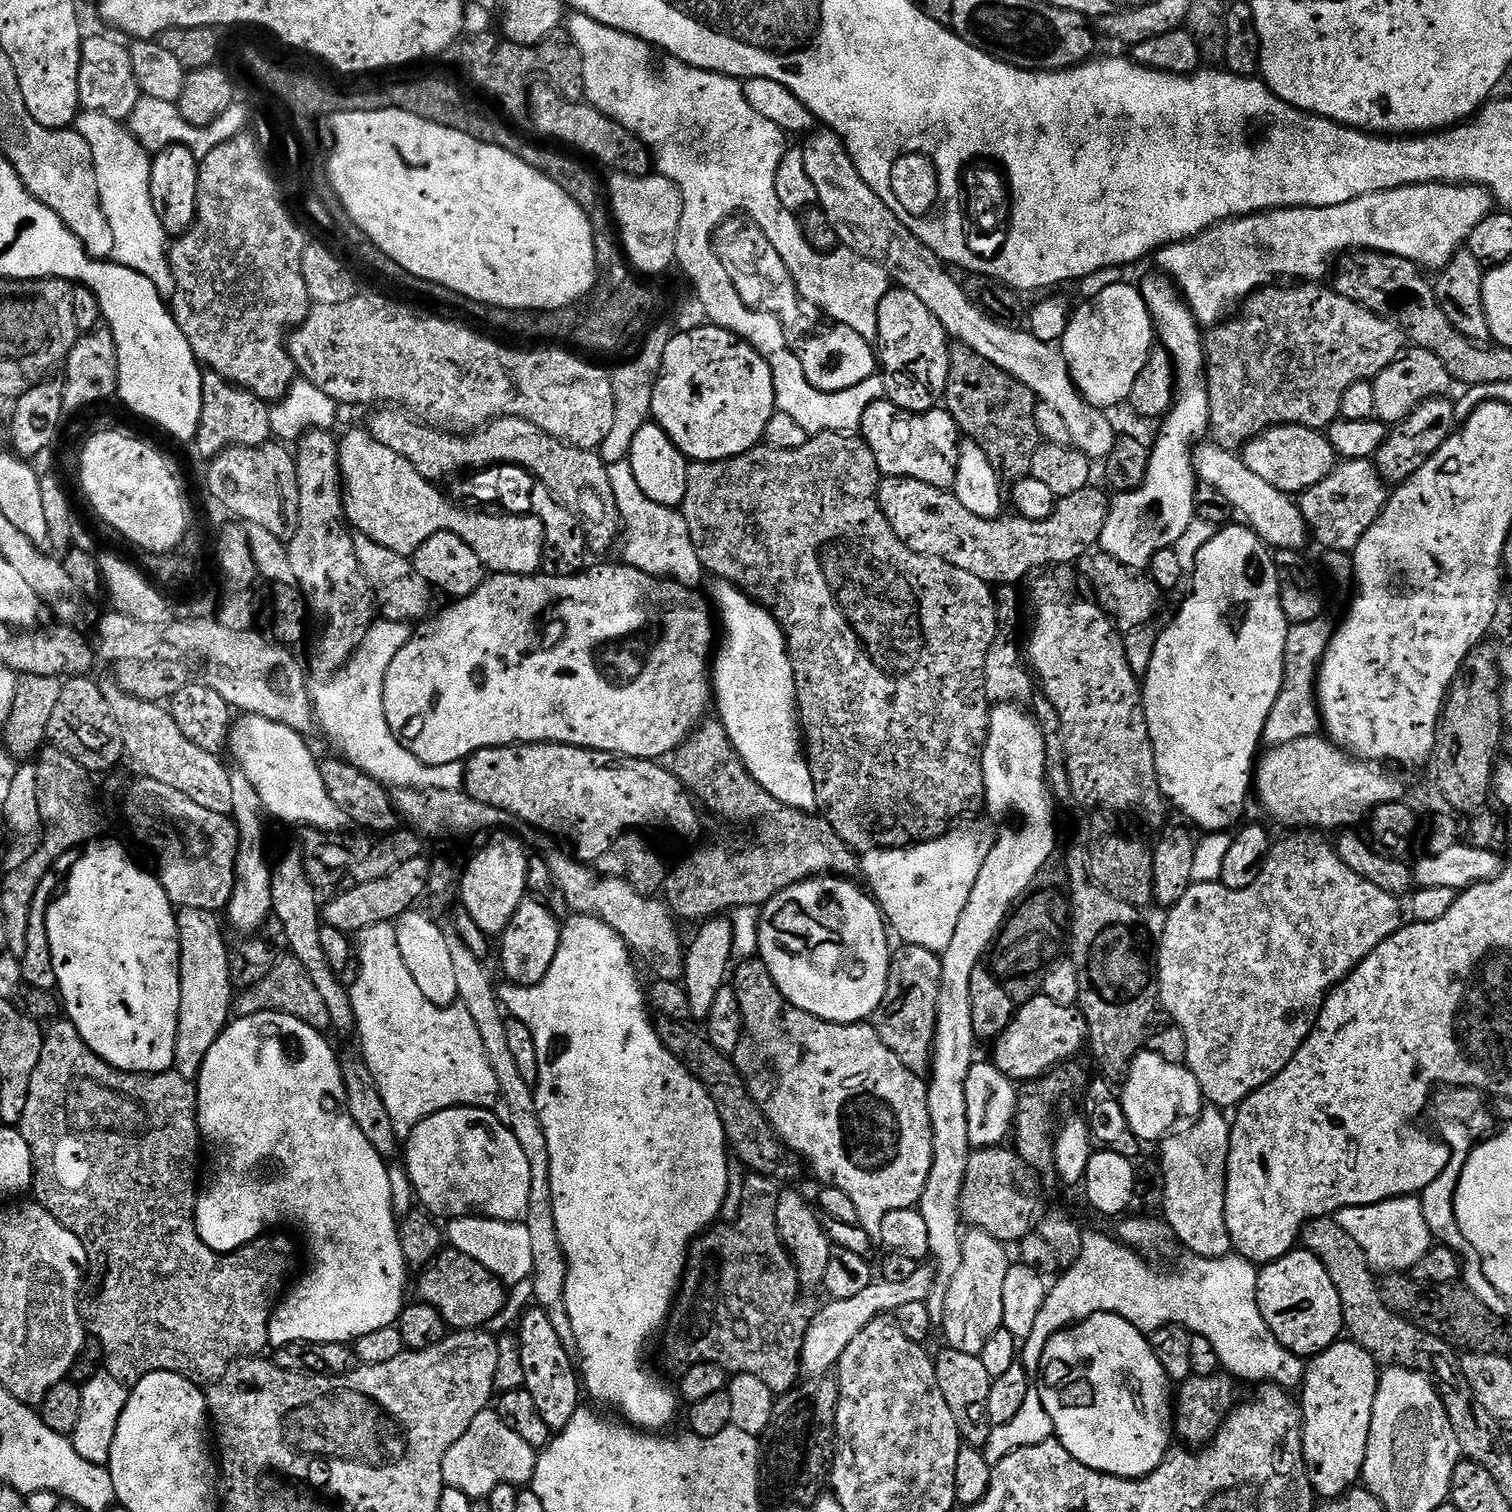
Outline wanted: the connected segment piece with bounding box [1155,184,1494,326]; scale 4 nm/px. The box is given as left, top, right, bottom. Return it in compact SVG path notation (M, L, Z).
M1411 184L1359 196L1338 206L1274 208L1222 220L1196 236L1164 245L1155 253L1156 264L1160 267L1157 269L1167 274L1179 288L1184 303L1196 315L1197 324L1211 326L1225 319L1232 307L1235 309L1247 300L1257 288L1265 287L1271 281L1268 280L1271 276L1292 276L1288 278L1316 282L1324 278L1320 276L1327 272L1329 275L1333 257L1349 250L1385 252L1412 260L1425 269L1442 270L1448 265L1453 253L1467 241L1474 226L1478 226L1478 222L1482 222L1482 218L1486 218L1493 210L1492 193L1479 184Z

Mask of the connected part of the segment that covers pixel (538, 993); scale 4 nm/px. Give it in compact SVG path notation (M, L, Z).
M572 914L563 921L560 929L560 945L558 946L558 954L554 954L554 962L550 962L550 970L546 970L546 978L542 978L542 982L537 984L514 984L511 982L501 983L498 988L498 995L500 997L501 1005L506 1009L507 1015L514 1020L521 1020L526 1026L530 1026L530 1034L534 1034L534 1046L538 1046L538 1078L534 1085L536 1093L536 1109L538 1110L538 1118L542 1122L542 1130L546 1134L546 1146L550 1146L550 1194L552 1195L552 1205L554 1206L554 1226L558 1234L558 1242L564 1251L564 1260L568 1263L568 1277L566 1278L566 1294L565 1300L567 1302L567 1314L570 1318L570 1326L574 1330L574 1338L572 1344L574 1345L575 1355L578 1357L578 1375L582 1381L582 1388L585 1393L588 1392L600 1404L609 1404L612 1408L617 1408L621 1412L619 1415L623 1417L629 1425L635 1426L640 1430L664 1430L667 1424L672 1424L676 1420L676 1404L678 1405L678 1392L675 1387L668 1388L668 1384L660 1376L655 1376L650 1369L644 1368L644 1347L648 1344L648 1339L652 1335L659 1333L661 1329L668 1323L668 1314L672 1310L672 1305L676 1298L676 1293L680 1290L680 1282L684 1275L684 1261L688 1256L688 1245L701 1235L709 1226L717 1223L720 1211L722 1210L723 1200L728 1195L728 1163L730 1161L730 1152L726 1147L724 1138L724 1127L722 1126L722 1118L718 1118L718 1110L714 1110L714 1102L710 1098L710 1094L705 1088L699 1084L697 1080L688 1073L682 1066L682 1062L678 1058L674 1058L674 1054L670 1054L670 1050L666 1050L666 1046L662 1046L662 1042L656 1033L656 1025L650 1019L648 1020L648 1012L650 1013L650 1004L646 999L645 989L640 989L640 980L636 977L636 972L632 969L632 960L634 961L633 953L630 951L624 939L616 935L616 931L608 926L606 922L600 920L598 916L585 916L581 914Z

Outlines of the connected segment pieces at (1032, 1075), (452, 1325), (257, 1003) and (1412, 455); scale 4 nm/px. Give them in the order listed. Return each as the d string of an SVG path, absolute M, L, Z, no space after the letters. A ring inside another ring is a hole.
M1036 994L1033 1000L1026 1001L1024 1005L1021 1003L1017 1007L1016 1015L1012 1017L1010 1024L1006 1026L1002 1035L996 1037L991 1045L993 1048L990 1060L1010 1081L1027 1082L1039 1079L1051 1072L1053 1068L1076 1058L1083 1048L1085 1051L1088 1043L1088 1024L1079 1007L1058 1006L1058 1002L1050 1002L1050 998L1046 998L1043 994Z
M445 1246L419 1273L416 1292L423 1303L434 1306L448 1323L449 1329L484 1328L504 1308L509 1289L486 1266L474 1262L456 1248Z
M291 954L281 955L274 966L270 966L270 974L266 974L266 978L258 978L258 982L249 988L239 989L235 993L231 1011L233 1017L253 1016L259 1012L290 1014L323 1033L332 1028L326 1002L322 1002L322 994L318 994L314 982L310 982L310 974L306 974L302 962L298 962L298 958Z
M1447 395L1429 396L1397 424L1389 427L1388 436L1381 442L1374 457L1375 466L1385 485L1399 486L1409 480L1447 442L1458 424L1455 403L1448 399Z

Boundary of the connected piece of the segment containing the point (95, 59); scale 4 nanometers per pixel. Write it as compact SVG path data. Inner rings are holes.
M92 36L89 40L87 37L80 50L78 90L81 105L85 109L105 112L107 116L128 118L142 97L140 84L134 74L131 51L108 36Z

